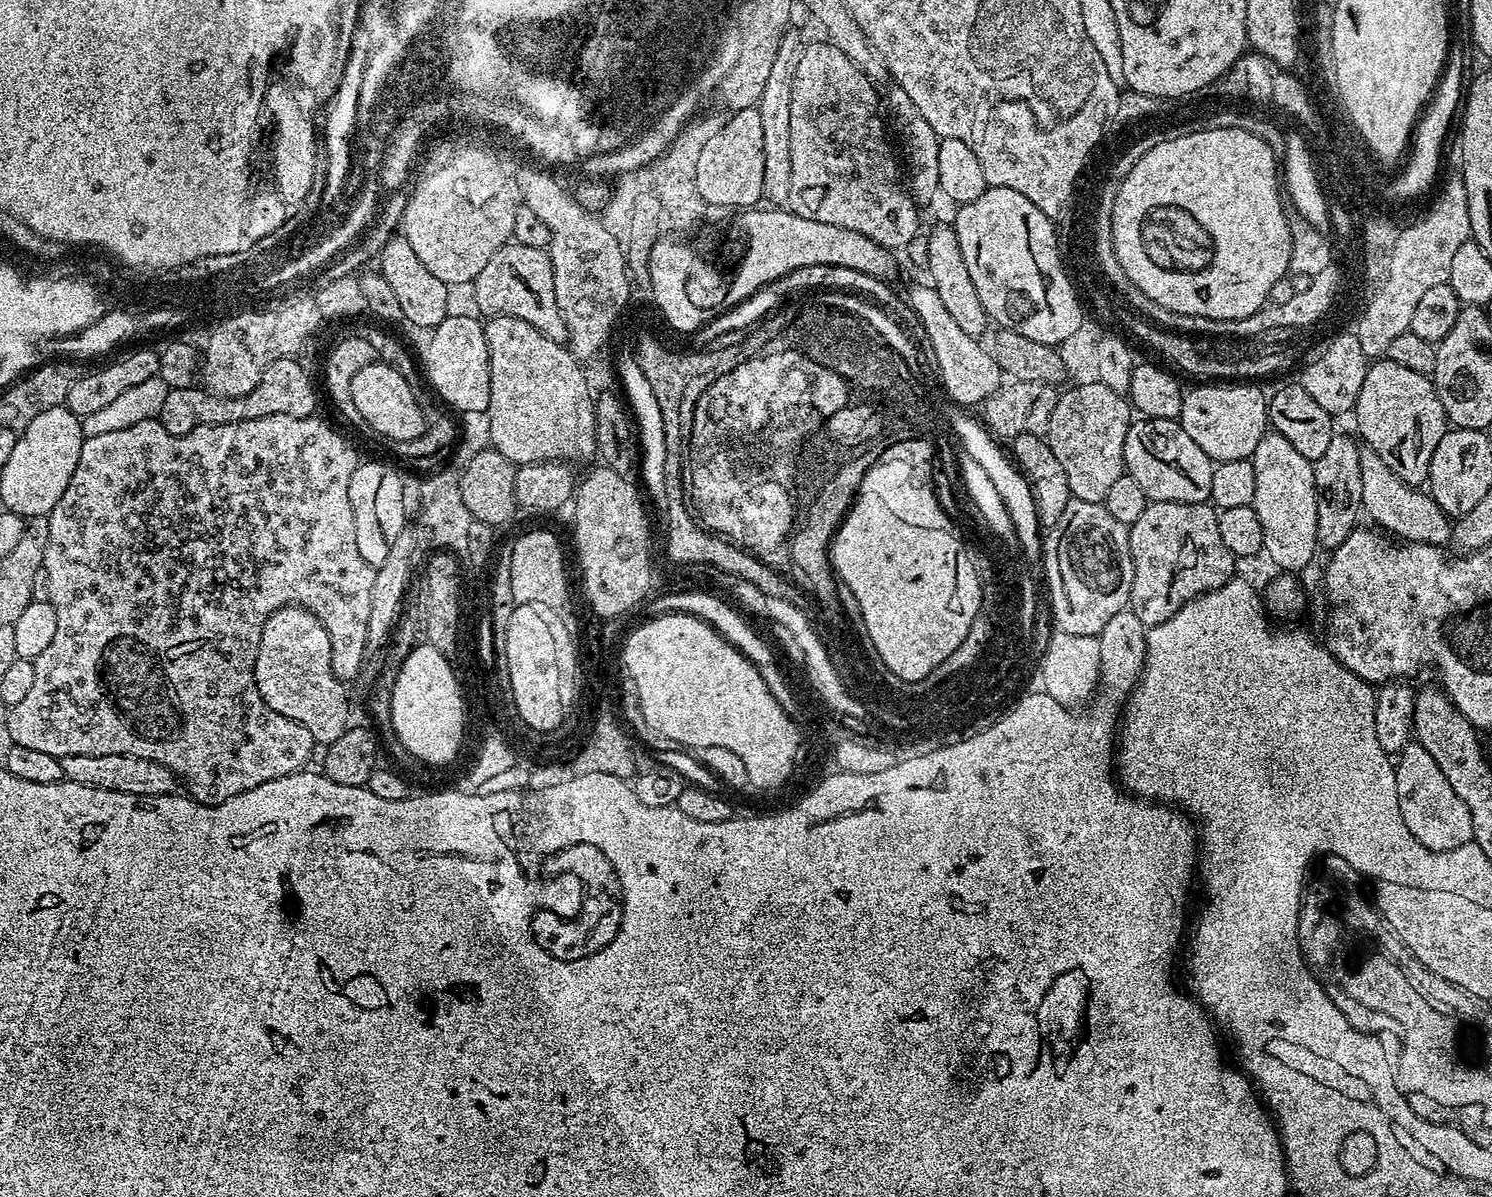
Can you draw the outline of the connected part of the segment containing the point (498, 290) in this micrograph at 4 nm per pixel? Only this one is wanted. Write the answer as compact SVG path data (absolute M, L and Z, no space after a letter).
M509 242L493 254L490 262L482 266L476 276L476 304L485 312L485 317L509 316L530 322L546 338L561 342L568 339L568 324L558 310L558 298L554 298L554 270L547 251L534 246L522 246Z

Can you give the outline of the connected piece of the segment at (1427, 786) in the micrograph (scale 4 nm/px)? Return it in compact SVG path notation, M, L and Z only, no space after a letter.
M1418 742L1408 743L1399 752L1394 767L1396 769L1396 789L1398 790L1398 810L1402 810L1402 822L1406 822L1406 830L1410 830L1410 834L1414 834L1414 838L1418 838L1418 842L1422 842L1422 846L1435 852L1445 852L1454 850L1463 844L1473 843L1470 810L1466 810L1466 802L1462 802L1462 798L1458 798L1458 794L1454 794L1454 786L1450 786L1450 782L1446 782L1446 774L1442 774L1442 770L1438 770L1438 762L1434 762L1434 758L1430 758L1430 754L1422 745Z

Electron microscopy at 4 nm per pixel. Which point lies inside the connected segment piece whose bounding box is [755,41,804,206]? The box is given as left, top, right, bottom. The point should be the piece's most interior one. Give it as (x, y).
(774, 107)

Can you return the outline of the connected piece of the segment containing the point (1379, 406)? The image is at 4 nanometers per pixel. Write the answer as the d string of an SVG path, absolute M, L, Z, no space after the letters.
M1387 358L1377 359L1369 363L1368 373L1362 382L1362 388L1358 390L1354 417L1356 416L1356 428L1360 431L1360 436L1364 439L1363 443L1367 447L1373 448L1386 462L1386 466L1404 480L1409 486L1420 486L1428 479L1428 467L1430 458L1442 442L1446 431L1446 417L1444 407L1438 398L1436 388L1432 385L1431 379L1422 373L1415 373L1414 370L1407 369L1406 366L1400 366L1398 362Z

